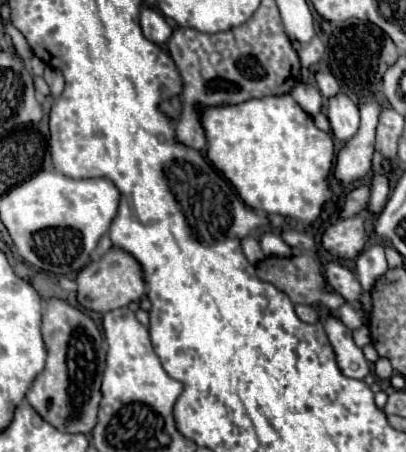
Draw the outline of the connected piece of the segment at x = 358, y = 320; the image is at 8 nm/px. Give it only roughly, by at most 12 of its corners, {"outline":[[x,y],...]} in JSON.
{"outline":[[352,305],[340,309],[344,325],[351,331],[368,324],[362,311]]}

